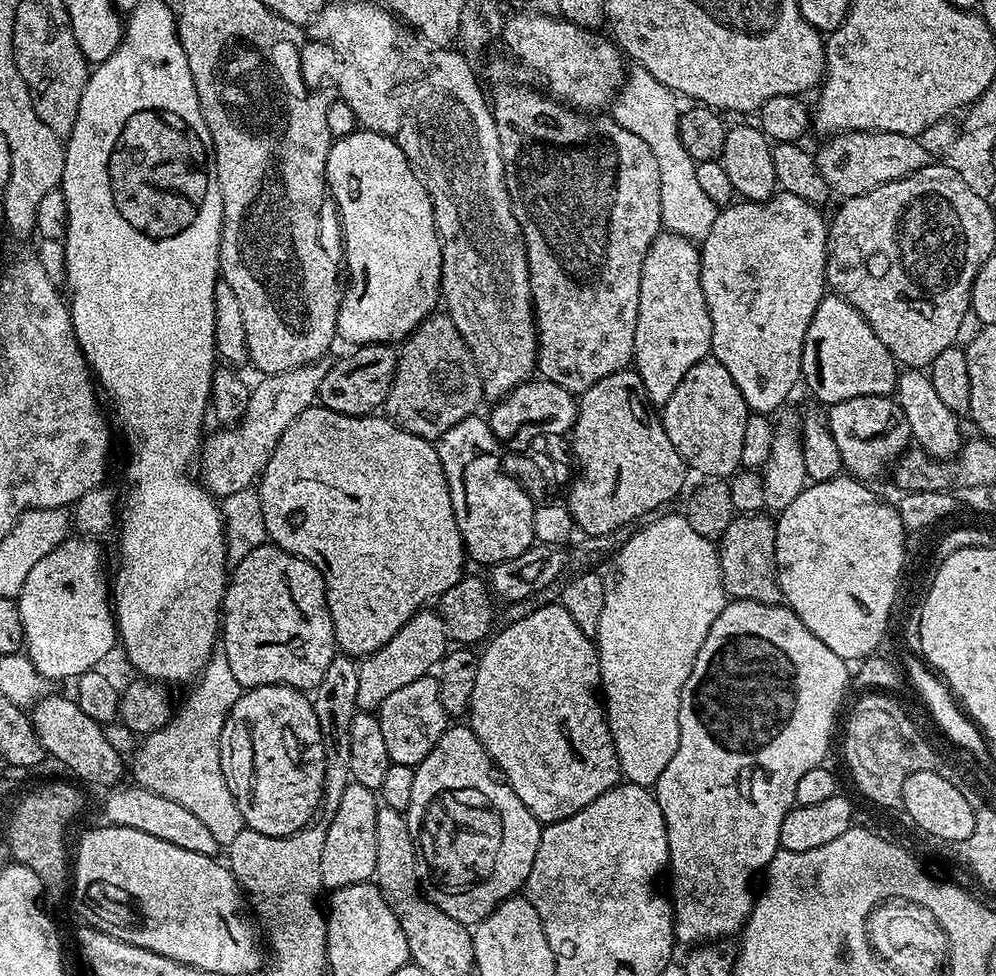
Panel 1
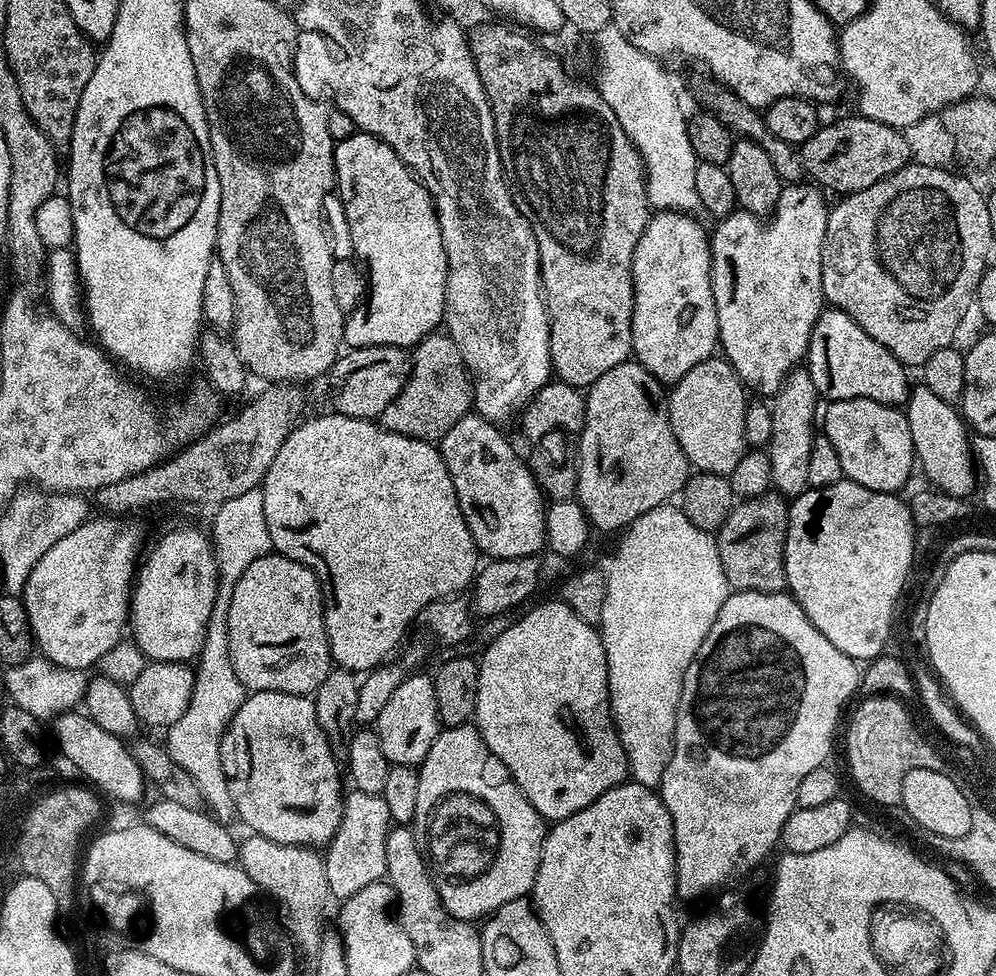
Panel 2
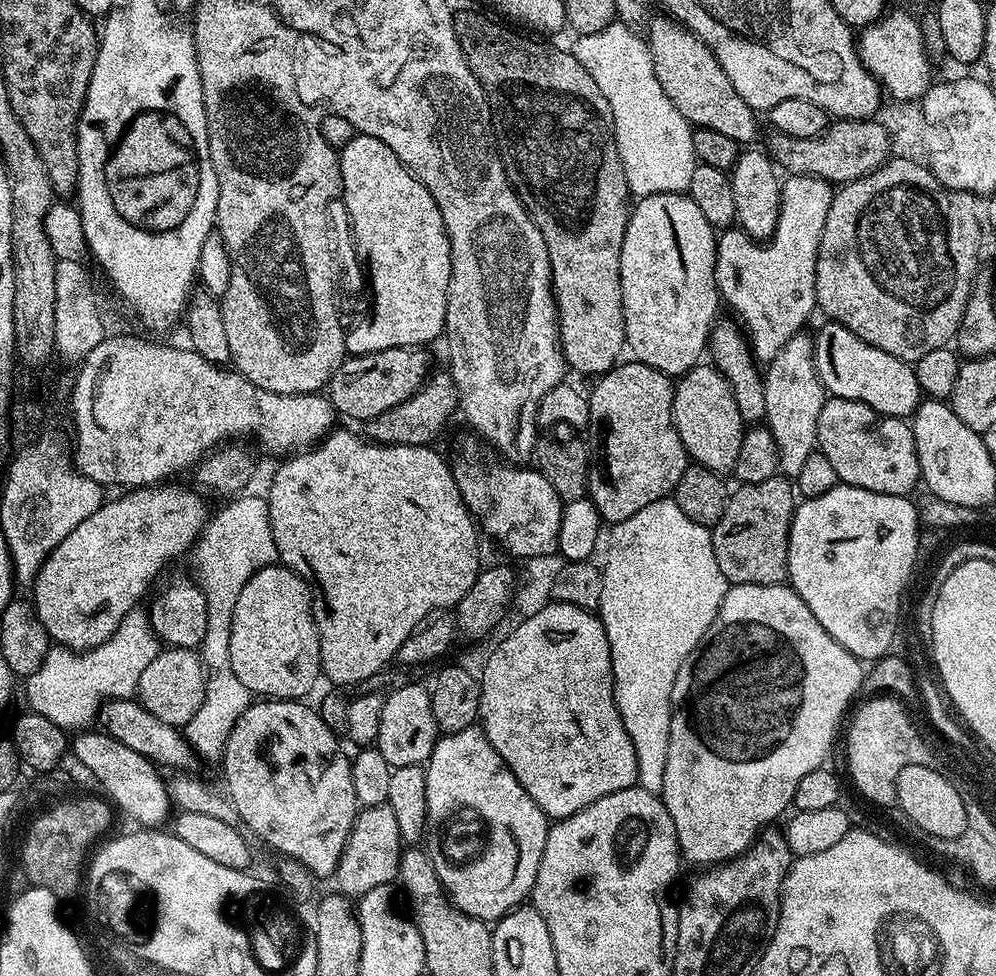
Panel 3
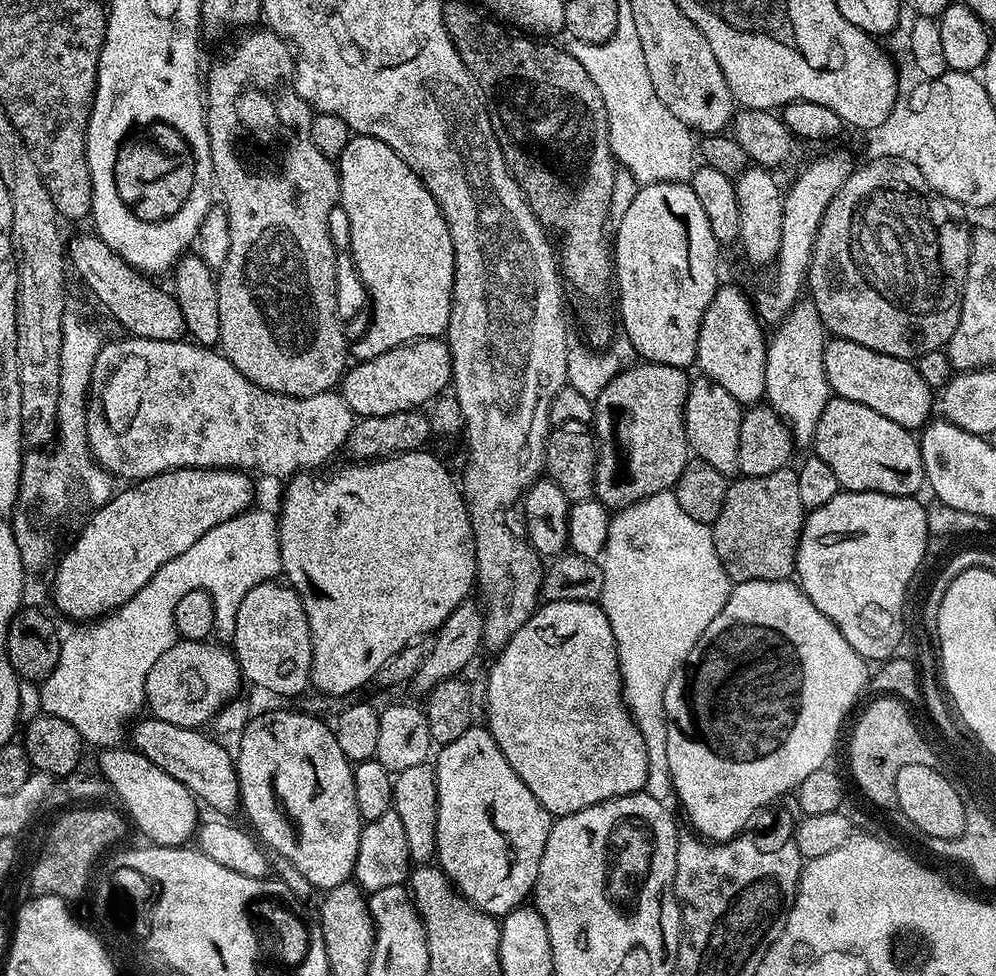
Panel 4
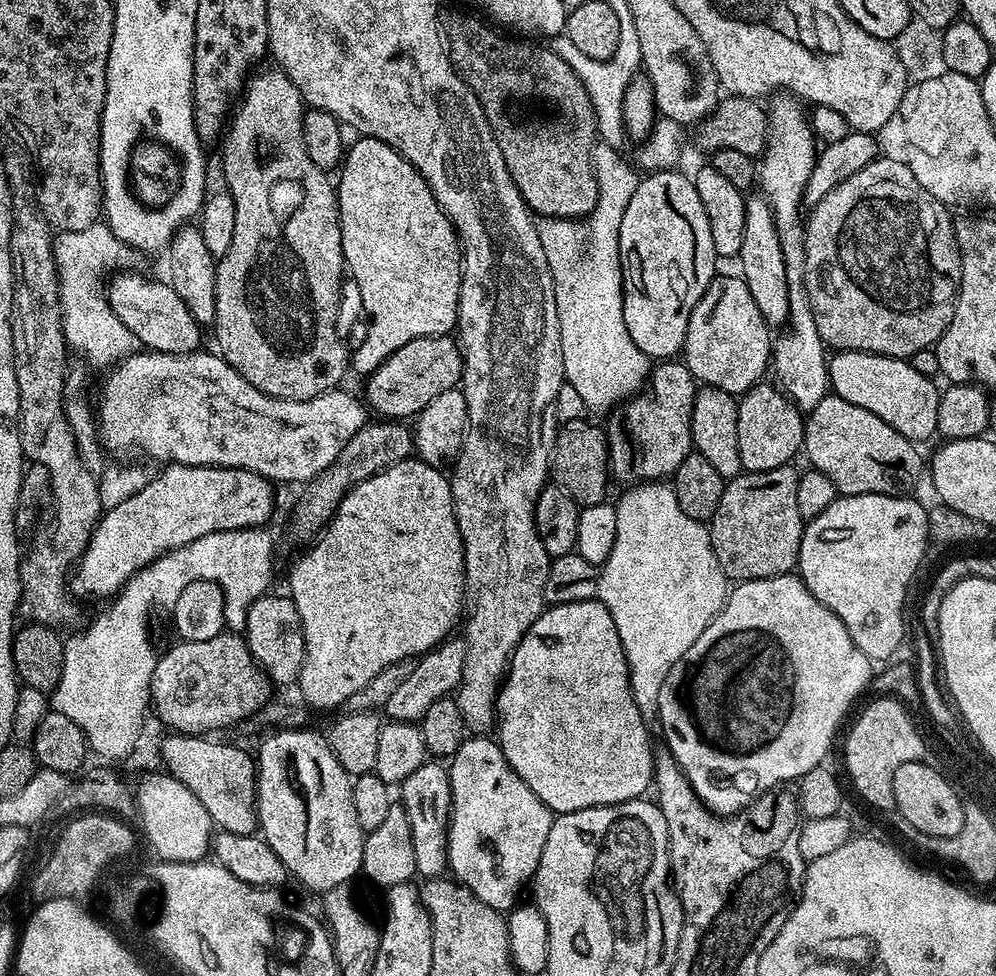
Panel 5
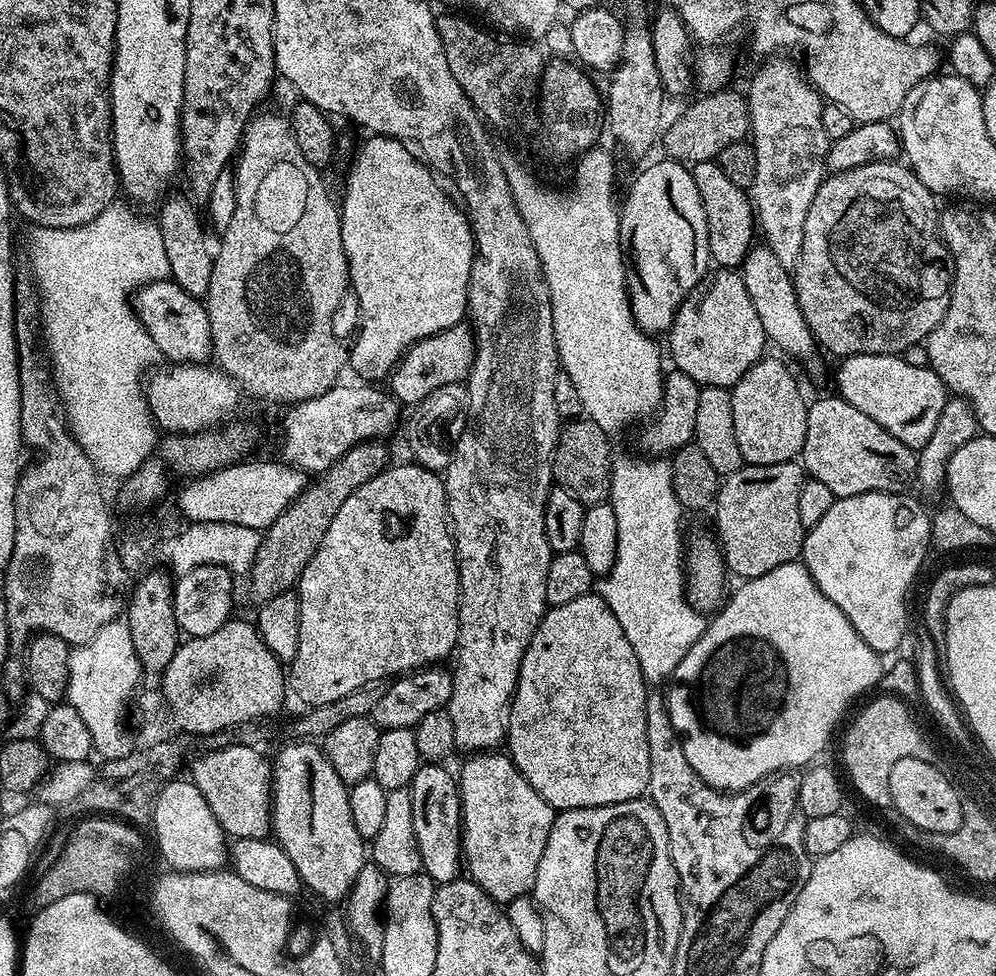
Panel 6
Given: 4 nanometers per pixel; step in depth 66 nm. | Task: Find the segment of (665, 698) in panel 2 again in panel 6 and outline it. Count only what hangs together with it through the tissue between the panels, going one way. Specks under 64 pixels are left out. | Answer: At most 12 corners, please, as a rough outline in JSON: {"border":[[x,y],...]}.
{"border":[[667,459],[612,461],[618,550],[599,596],[641,677],[671,677],[706,627],[684,594]]}

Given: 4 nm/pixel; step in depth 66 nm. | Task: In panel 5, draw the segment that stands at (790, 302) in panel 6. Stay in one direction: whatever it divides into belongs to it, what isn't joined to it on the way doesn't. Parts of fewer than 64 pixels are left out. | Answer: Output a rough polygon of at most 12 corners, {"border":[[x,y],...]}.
{"border":[[744,201],[739,275],[768,325],[788,323],[786,264],[770,202]]}

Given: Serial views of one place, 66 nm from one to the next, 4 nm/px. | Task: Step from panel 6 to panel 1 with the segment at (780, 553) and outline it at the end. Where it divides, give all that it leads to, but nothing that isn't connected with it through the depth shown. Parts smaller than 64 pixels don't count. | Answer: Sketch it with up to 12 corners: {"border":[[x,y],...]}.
{"border":[[740,514],[718,541],[732,600],[781,603],[776,521]]}

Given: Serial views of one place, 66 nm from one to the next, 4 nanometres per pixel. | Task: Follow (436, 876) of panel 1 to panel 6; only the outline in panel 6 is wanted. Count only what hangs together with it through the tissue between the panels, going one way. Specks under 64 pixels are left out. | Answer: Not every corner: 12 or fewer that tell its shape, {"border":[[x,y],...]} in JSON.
{"border":[[503,751],[458,771],[466,872],[531,893],[557,813]]}

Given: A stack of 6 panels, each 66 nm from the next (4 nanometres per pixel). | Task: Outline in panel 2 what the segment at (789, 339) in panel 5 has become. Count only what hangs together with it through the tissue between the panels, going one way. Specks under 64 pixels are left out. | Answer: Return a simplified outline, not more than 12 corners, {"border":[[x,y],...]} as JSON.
{"border":[[807,369],[772,400],[766,451],[773,489],[807,489],[818,401]]}

